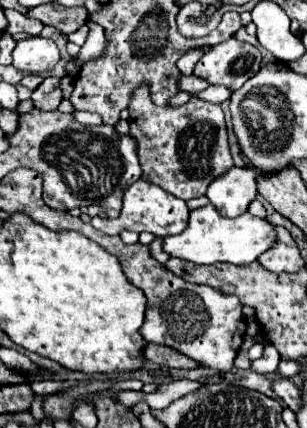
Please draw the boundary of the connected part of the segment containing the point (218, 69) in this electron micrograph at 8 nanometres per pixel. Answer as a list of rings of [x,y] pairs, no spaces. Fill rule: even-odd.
[[[230,37],[214,45],[194,67],[194,75],[206,79],[210,85],[224,85],[230,91],[240,89],[262,65],[258,47]]]

